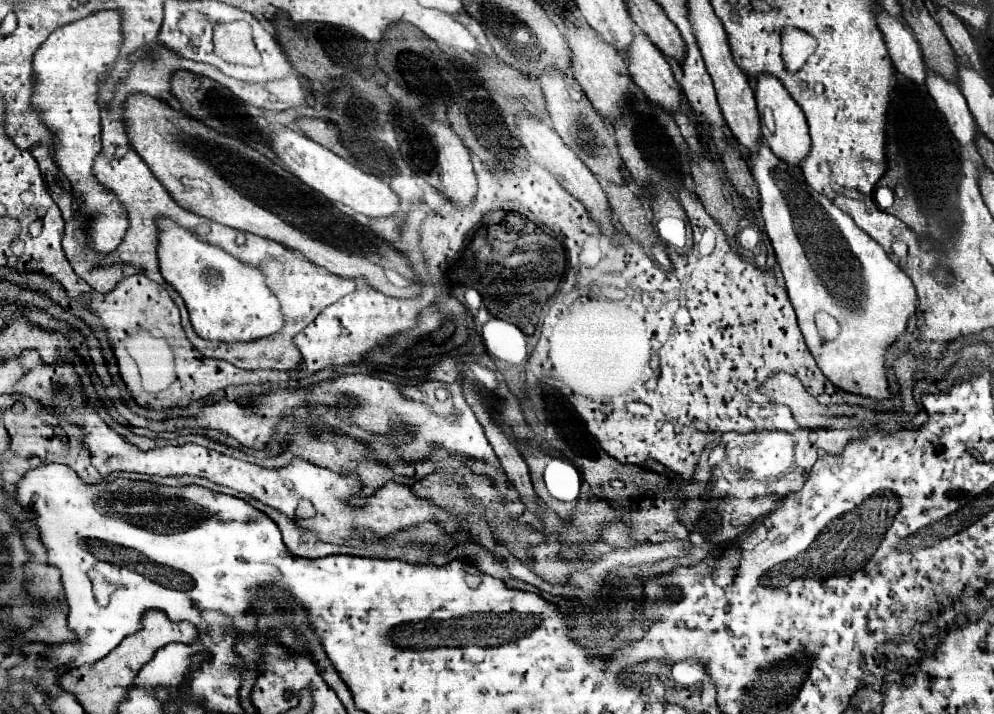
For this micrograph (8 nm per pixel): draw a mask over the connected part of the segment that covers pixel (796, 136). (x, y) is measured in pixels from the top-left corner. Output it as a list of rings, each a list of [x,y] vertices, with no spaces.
[[[760,75],[756,81],[756,101],[758,101],[758,111],[762,115],[764,107],[772,109],[774,115],[774,129],[768,129],[762,121],[762,137],[764,143],[774,151],[774,155],[782,161],[786,161],[792,167],[800,167],[800,163],[804,161],[808,149],[812,147],[810,135],[808,135],[808,123],[804,119],[802,109],[792,101],[792,97],[788,97],[788,91],[784,89],[784,85],[780,81],[776,81],[770,75]]]

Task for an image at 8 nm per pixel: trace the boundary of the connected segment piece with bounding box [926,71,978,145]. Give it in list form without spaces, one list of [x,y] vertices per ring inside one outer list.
[[[928,71],[926,89],[936,101],[938,109],[942,111],[952,135],[960,141],[960,145],[974,145],[976,139],[976,123],[974,117],[966,105],[964,95],[956,87],[956,83],[950,83],[946,79],[940,79],[940,75]]]

